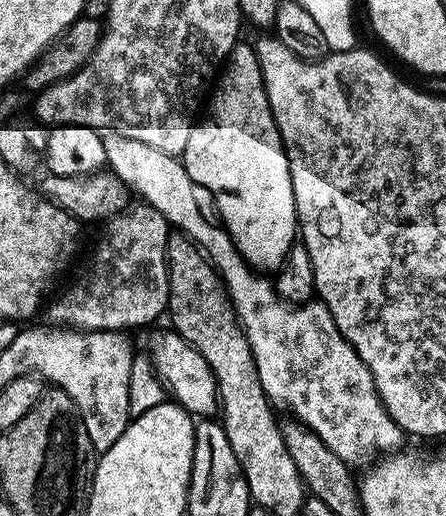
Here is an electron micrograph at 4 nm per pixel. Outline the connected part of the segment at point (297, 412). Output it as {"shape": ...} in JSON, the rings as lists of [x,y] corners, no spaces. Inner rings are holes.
{"shape":[[[108,129],[101,131],[101,140],[108,170],[125,183],[134,196],[142,195],[145,198],[142,200],[148,206],[163,213],[170,228],[186,235],[194,245],[201,248],[205,258],[217,270],[221,286],[225,288],[229,303],[245,331],[255,369],[259,373],[259,381],[270,404],[277,409],[286,407],[296,422],[315,433],[319,441],[323,441],[323,445],[327,445],[327,449],[331,449],[331,453],[342,459],[350,468],[356,469],[369,462],[372,464],[373,457],[377,454],[380,456],[382,453],[396,452],[402,446],[402,429],[381,404],[367,365],[359,357],[353,344],[345,340],[345,334],[335,325],[333,314],[326,309],[325,304],[310,301],[294,305],[279,298],[274,280],[268,274],[250,267],[249,262],[239,253],[232,237],[222,226],[221,217],[217,214],[215,197],[203,185],[191,181],[184,162],[178,156],[168,155],[151,145],[143,145],[143,141],[135,141],[133,137],[120,135],[119,132]]]}

